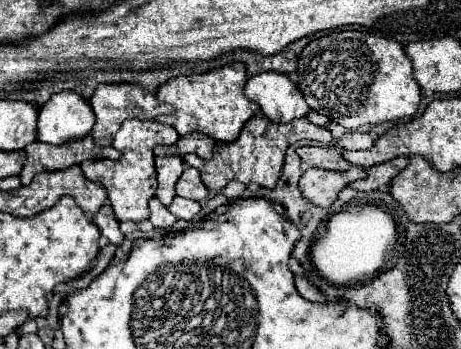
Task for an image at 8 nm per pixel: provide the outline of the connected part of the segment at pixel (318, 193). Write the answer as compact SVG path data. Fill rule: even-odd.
M352 165L348 171L322 171L322 169L308 169L300 179L302 195L316 207L330 207L340 189L350 185L356 179L364 177L364 169Z

